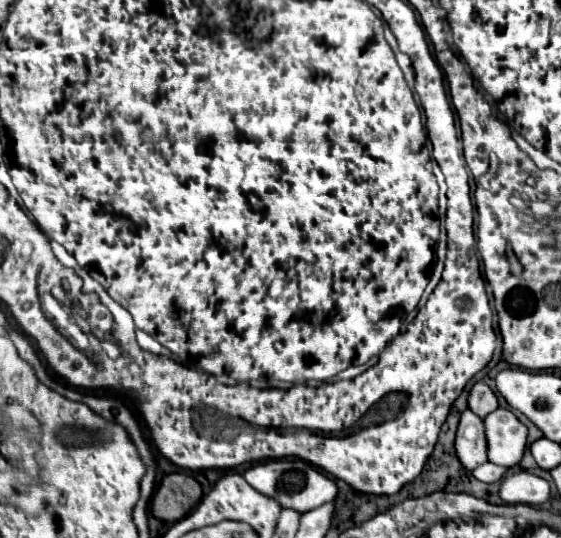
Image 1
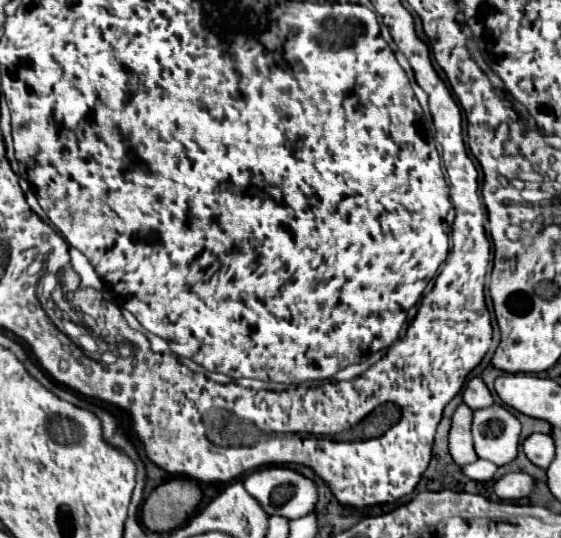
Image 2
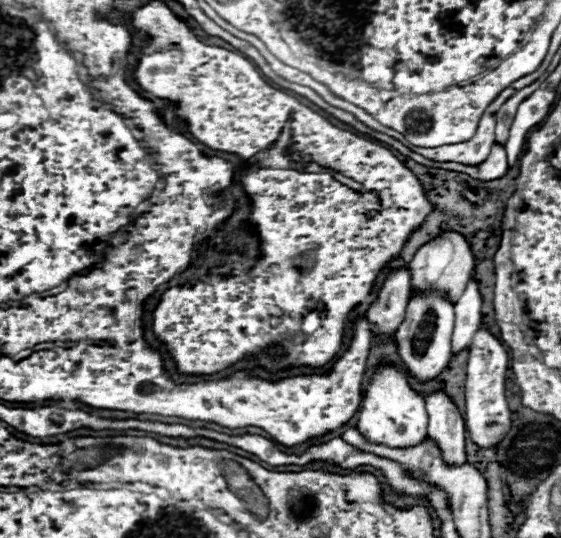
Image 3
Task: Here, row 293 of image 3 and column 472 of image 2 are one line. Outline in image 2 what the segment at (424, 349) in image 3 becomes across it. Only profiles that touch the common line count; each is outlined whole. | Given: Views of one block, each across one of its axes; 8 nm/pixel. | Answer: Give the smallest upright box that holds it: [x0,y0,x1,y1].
[472,404,520,466]

